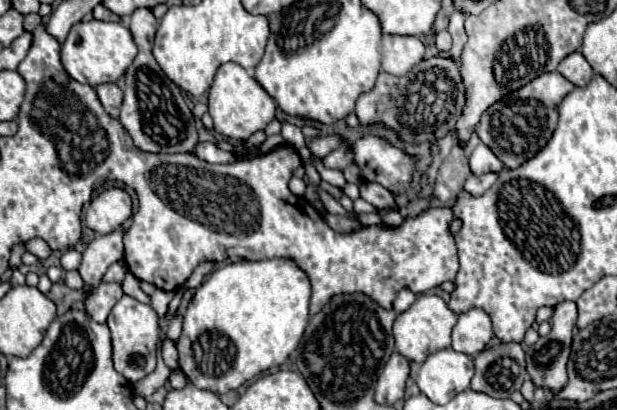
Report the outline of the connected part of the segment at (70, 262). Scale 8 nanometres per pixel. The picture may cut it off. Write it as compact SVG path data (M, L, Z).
M68 248L68 250L62 254L60 262L62 262L62 268L64 268L64 270L76 270L76 268L80 266L80 252L74 250L74 248Z

